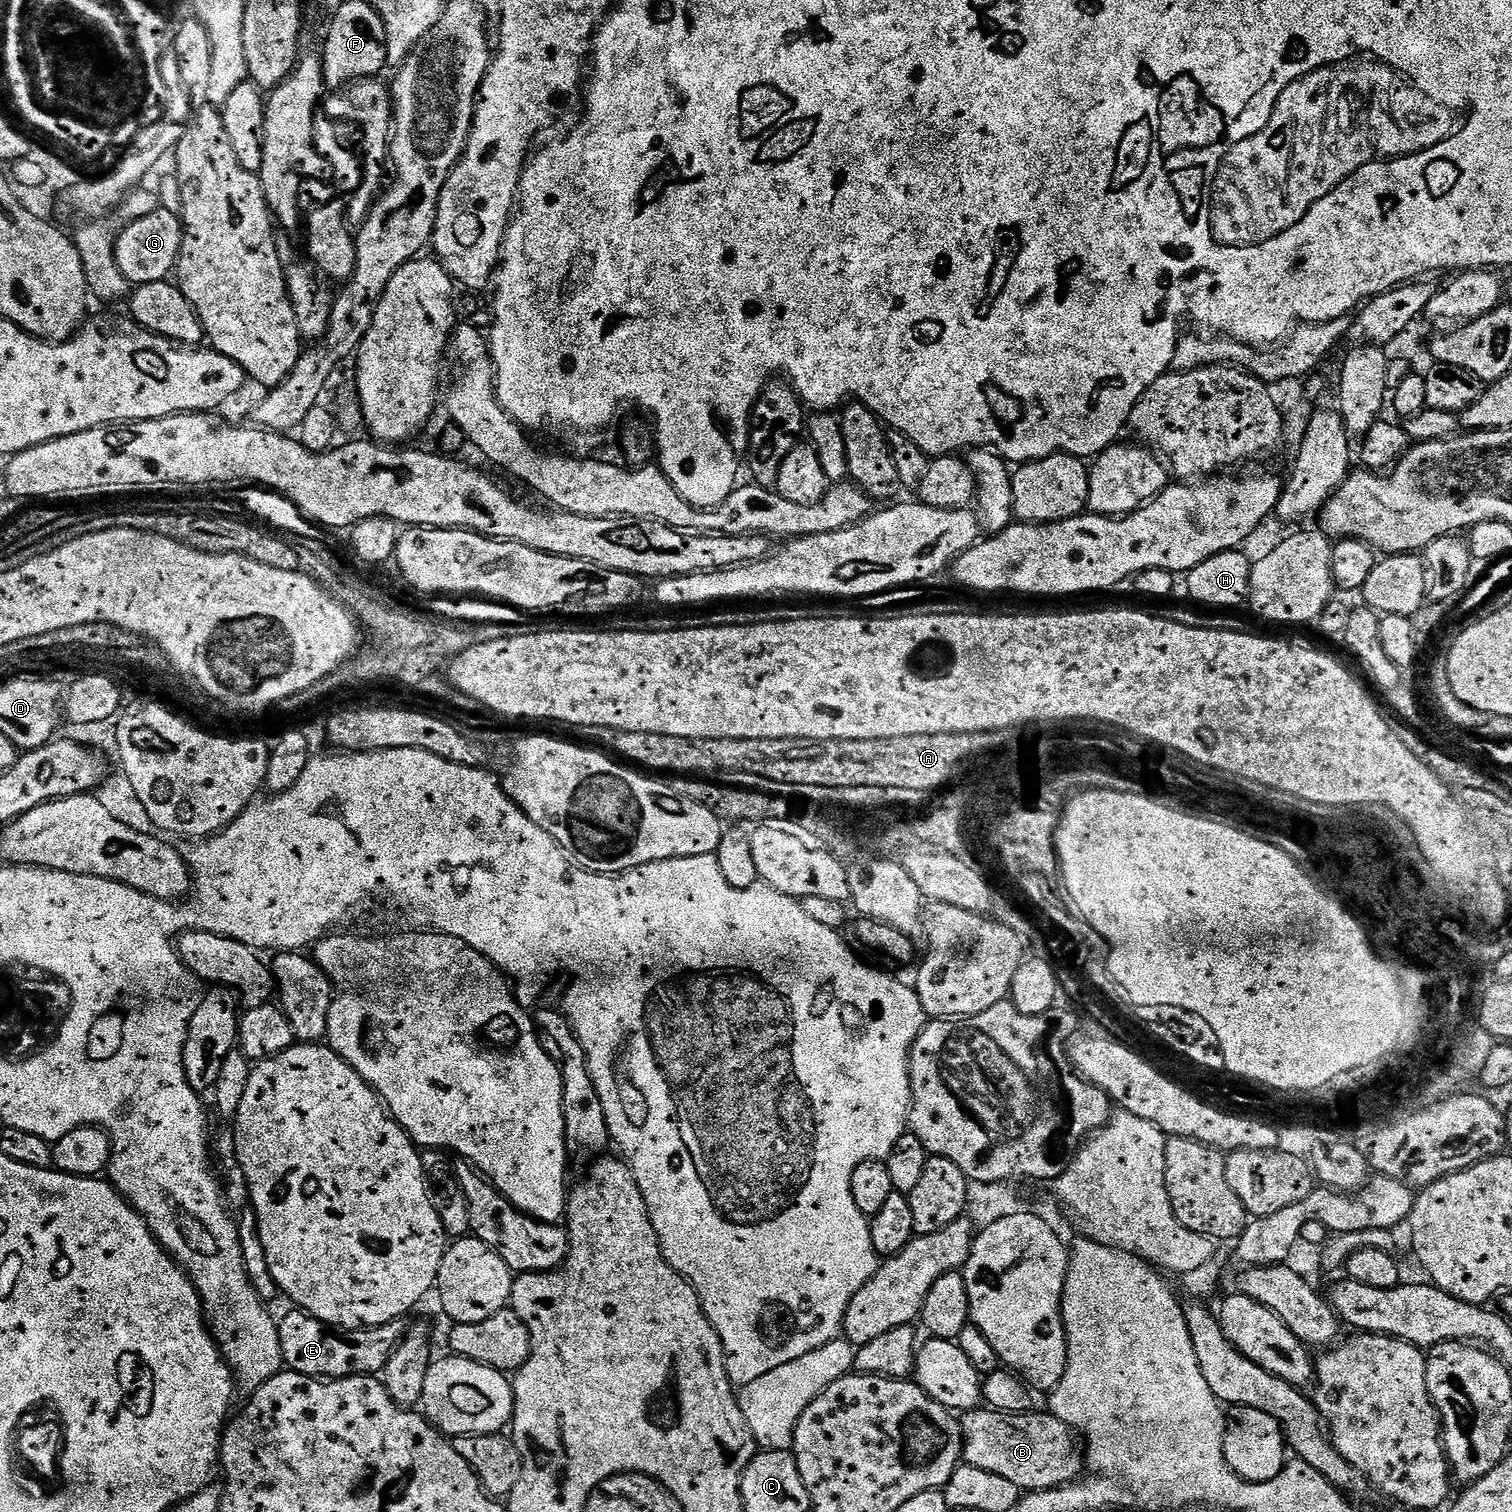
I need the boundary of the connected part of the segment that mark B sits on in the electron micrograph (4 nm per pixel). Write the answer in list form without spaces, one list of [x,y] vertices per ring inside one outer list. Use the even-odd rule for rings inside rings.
[[[981,1406],[975,1412],[963,1413],[963,1463],[1002,1474],[1025,1493],[1062,1488],[1081,1479],[1086,1460],[1077,1437],[1051,1410],[1043,1411],[997,1412]]]

